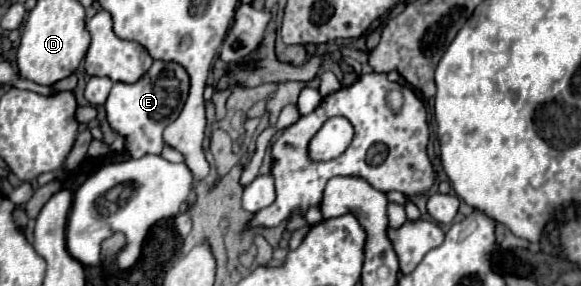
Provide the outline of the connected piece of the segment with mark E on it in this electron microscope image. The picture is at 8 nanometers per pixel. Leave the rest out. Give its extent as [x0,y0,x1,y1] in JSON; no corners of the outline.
[105,61,189,159]

